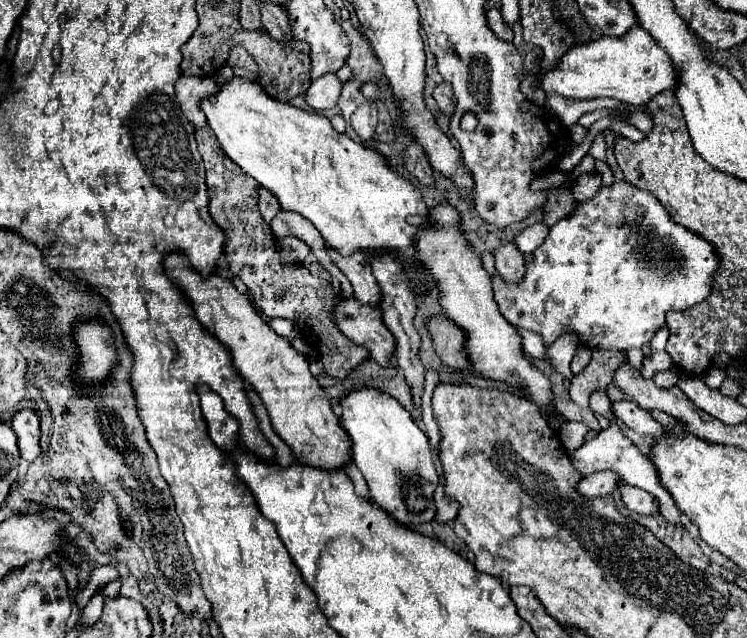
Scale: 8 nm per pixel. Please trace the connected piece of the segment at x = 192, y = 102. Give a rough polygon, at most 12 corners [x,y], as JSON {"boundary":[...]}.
{"boundary":[[180,76],[176,84],[184,116],[204,126],[202,98],[218,90],[210,78]]}

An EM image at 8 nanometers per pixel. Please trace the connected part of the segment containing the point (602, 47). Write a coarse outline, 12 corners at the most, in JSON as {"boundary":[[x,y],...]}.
{"boundary":[[640,24],[572,46],[546,94],[634,106],[674,90],[672,58]]}

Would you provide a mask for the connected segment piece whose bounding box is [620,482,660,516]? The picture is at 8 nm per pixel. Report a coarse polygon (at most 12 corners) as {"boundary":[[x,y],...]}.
{"boundary":[[620,482],[626,508],[656,514],[658,500],[640,488]]}

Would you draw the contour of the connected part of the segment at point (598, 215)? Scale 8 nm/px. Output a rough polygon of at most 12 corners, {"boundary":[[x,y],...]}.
{"boundary":[[620,180],[578,202],[504,318],[548,346],[648,344],[716,254]]}

